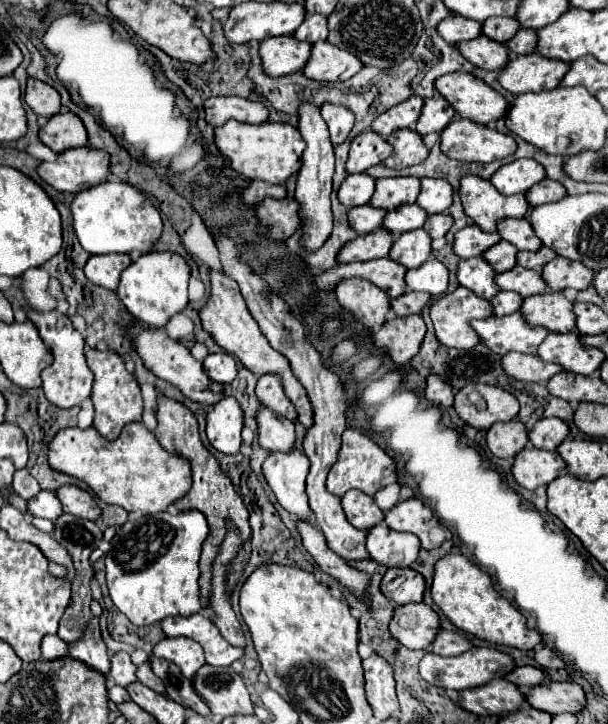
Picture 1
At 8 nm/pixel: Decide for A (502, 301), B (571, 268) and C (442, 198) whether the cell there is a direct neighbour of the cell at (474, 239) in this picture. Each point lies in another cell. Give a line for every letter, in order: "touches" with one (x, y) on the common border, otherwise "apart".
A: apart
B: apart
C: apart

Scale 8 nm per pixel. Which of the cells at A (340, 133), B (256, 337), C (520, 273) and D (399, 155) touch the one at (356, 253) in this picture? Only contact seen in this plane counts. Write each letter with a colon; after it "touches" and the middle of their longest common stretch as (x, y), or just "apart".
A: apart
B: apart
C: apart
D: apart

